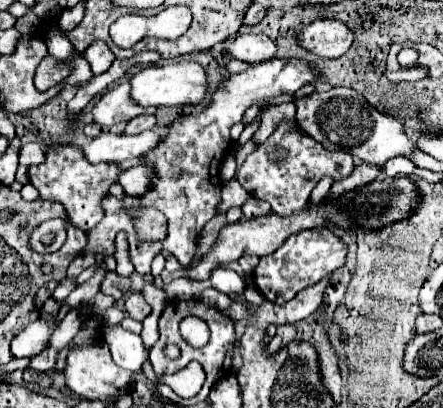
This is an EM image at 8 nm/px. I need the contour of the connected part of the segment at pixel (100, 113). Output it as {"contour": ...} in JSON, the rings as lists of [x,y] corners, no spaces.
{"contour":[[[124,82],[110,88],[98,100],[98,104],[92,108],[92,116],[94,122],[102,126],[112,126],[118,122],[130,122],[134,116],[140,114],[155,114],[156,109],[154,106],[140,106],[138,102],[134,102],[134,98],[130,96],[130,84]]]}

